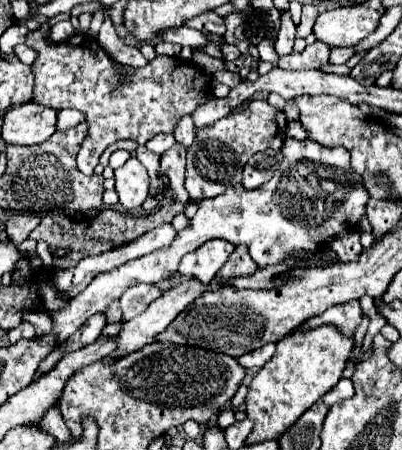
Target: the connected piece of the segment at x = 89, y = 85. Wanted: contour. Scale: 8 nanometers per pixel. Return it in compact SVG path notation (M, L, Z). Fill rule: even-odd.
M42 25L38 31L32 31L26 39L26 45L30 45L32 49L38 51L38 59L32 65L32 73L36 77L36 85L34 85L34 97L32 101L38 105L48 105L48 107L56 107L56 109L64 109L64 107L74 107L80 109L86 115L86 121L90 125L90 133L84 139L78 155L76 155L76 163L78 169L84 175L92 175L100 155L104 153L104 149L108 145L112 145L114 141L120 139L134 139L140 145L146 145L154 135L158 133L172 133L180 115L188 115L192 113L200 103L204 103L210 97L210 81L206 79L204 71L190 63L184 61L180 63L176 57L156 57L154 61L150 61L146 67L134 69L134 67L124 67L118 65L118 69L114 67L114 59L110 59L106 55L106 51L96 43L94 37L90 35L74 35L72 39L58 43L58 45L48 45L46 43L46 33L48 33L48 25ZM134 69L134 77L128 79L128 83L120 83L120 75L124 75L124 71Z

